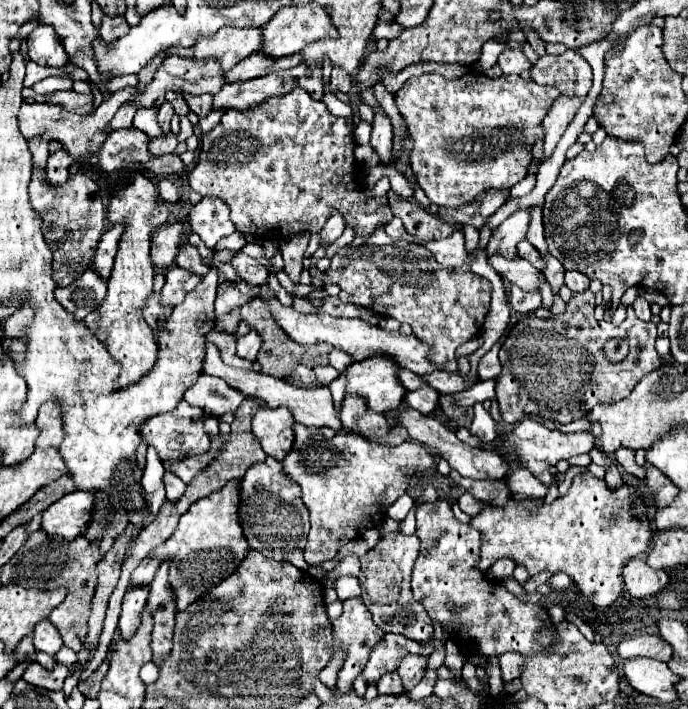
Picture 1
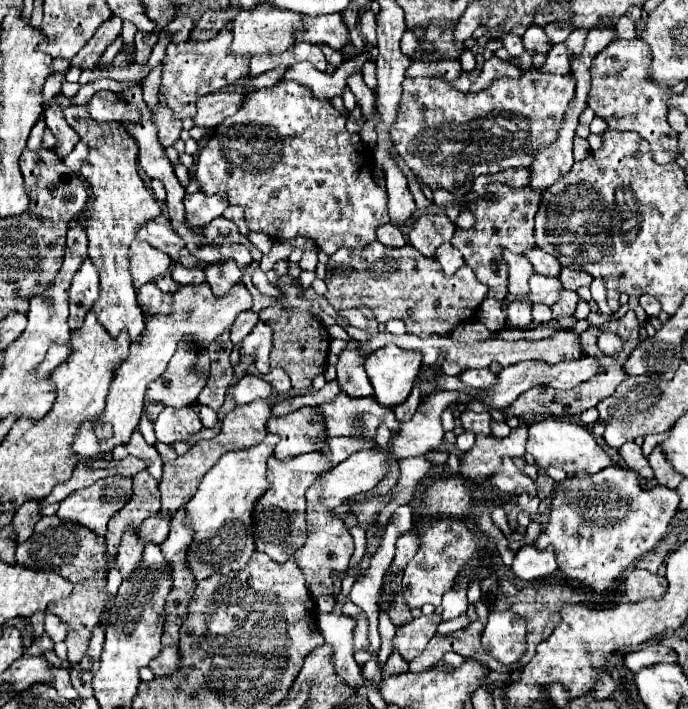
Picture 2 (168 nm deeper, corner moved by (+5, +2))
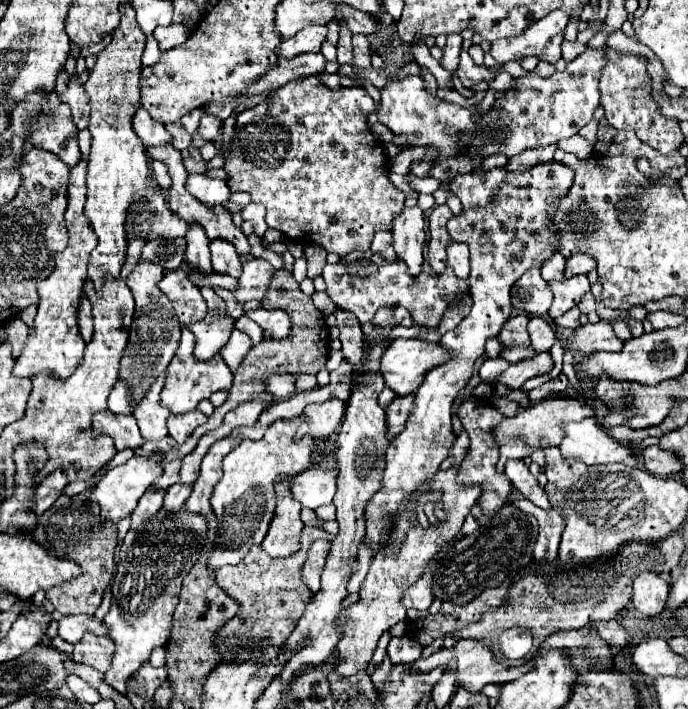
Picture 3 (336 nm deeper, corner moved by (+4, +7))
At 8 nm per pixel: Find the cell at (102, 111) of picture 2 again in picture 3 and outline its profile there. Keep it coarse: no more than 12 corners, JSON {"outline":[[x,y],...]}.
{"outline":[[143,107],[133,129],[147,147],[173,143],[165,125],[153,121]]}

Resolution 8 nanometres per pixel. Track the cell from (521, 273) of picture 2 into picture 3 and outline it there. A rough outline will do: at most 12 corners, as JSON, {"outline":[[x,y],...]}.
{"outline":[[537,267],[511,289],[517,313],[545,317],[553,293]]}

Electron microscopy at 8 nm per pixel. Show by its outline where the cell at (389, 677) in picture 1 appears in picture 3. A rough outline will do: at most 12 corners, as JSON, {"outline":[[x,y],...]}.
{"outline":[[409,635],[393,637],[387,655],[391,663],[413,663],[421,645]]}

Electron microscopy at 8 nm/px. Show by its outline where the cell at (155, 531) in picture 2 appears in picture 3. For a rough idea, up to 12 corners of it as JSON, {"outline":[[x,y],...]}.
{"outline":[[175,483],[167,489],[165,507],[177,511],[193,491],[193,485]]}

